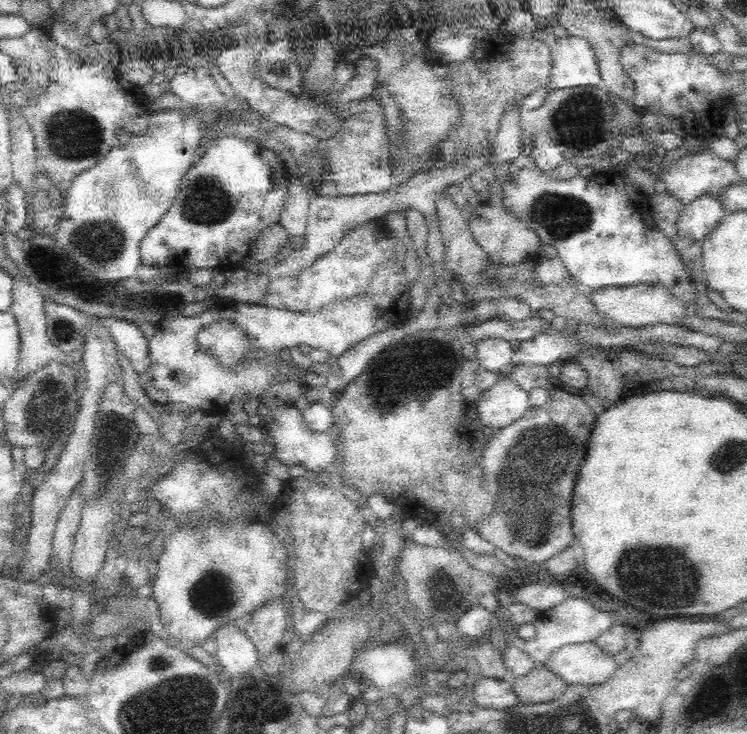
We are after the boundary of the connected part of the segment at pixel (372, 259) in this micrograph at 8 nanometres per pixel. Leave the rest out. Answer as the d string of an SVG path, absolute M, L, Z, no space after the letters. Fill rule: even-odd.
M370 220L350 231L337 248L320 256L314 264L304 267L300 274L270 277L267 293L259 304L296 312L315 311L324 303L333 303L363 291L376 269L393 259L400 249L391 240L394 235L386 222Z

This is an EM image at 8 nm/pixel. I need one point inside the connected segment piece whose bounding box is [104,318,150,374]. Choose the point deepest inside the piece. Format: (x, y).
(129, 338)

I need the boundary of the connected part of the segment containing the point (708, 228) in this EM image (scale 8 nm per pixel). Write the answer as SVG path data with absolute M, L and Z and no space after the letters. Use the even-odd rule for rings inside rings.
M700 196L682 207L676 223L678 235L701 244L725 214L723 204L716 197Z

